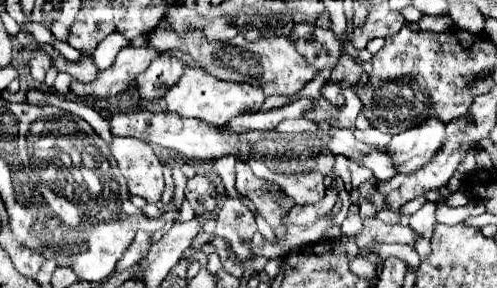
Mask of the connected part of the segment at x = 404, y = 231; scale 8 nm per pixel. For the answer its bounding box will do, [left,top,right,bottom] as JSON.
[357,218,419,250]

